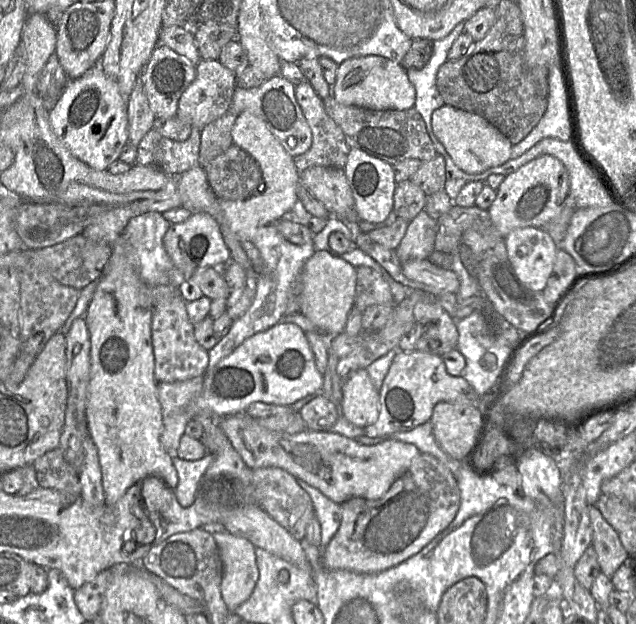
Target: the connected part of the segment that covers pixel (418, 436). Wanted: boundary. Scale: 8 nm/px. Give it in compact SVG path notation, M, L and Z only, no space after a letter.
M423 423L407 432L397 432L388 435L389 439L397 440L404 443L415 445L421 453L427 453L440 462L442 462L451 473L457 477L458 470L461 466L461 460L457 460L449 456L437 443L434 435L432 424Z

